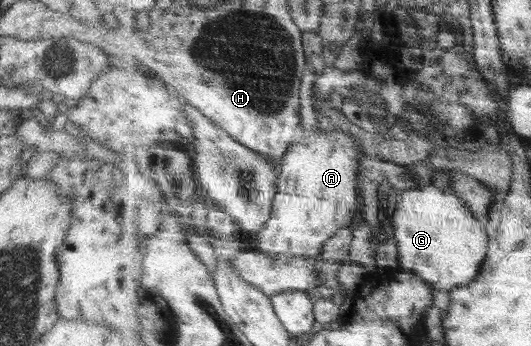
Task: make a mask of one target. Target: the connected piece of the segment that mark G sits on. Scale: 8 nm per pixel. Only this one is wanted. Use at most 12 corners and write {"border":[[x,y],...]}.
{"border":[[403,190],[399,266],[451,291],[482,274],[486,223],[454,191]]}

